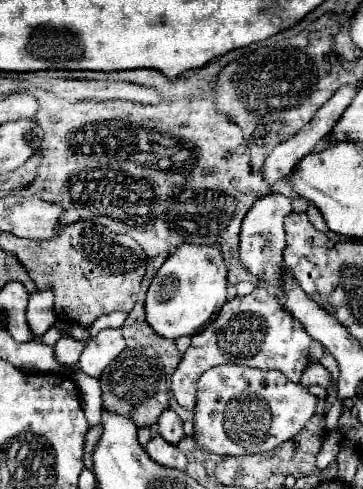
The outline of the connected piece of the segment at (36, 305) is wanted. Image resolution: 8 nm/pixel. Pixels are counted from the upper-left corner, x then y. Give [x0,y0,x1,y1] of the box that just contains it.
[26,290,56,338]

